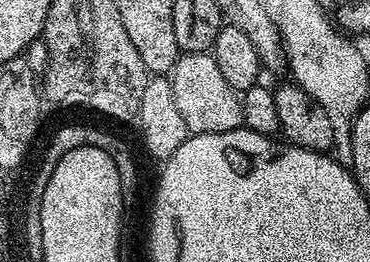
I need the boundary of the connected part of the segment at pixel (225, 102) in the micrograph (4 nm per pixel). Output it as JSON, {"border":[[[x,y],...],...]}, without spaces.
{"border":[[[212,52],[182,53],[168,78],[171,91],[175,91],[179,115],[183,115],[183,123],[187,123],[190,134],[222,133],[244,126],[243,107],[238,90],[233,89],[227,79],[223,79],[223,71],[219,71],[219,63],[215,63]]]}

